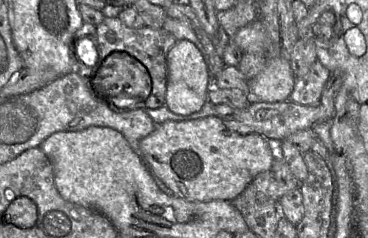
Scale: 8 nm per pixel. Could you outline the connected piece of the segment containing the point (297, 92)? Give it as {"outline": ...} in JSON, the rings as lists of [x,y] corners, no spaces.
{"outline":[[[316,60],[304,77],[295,79],[289,100],[300,105],[319,105],[330,75],[331,72],[319,60]]]}

